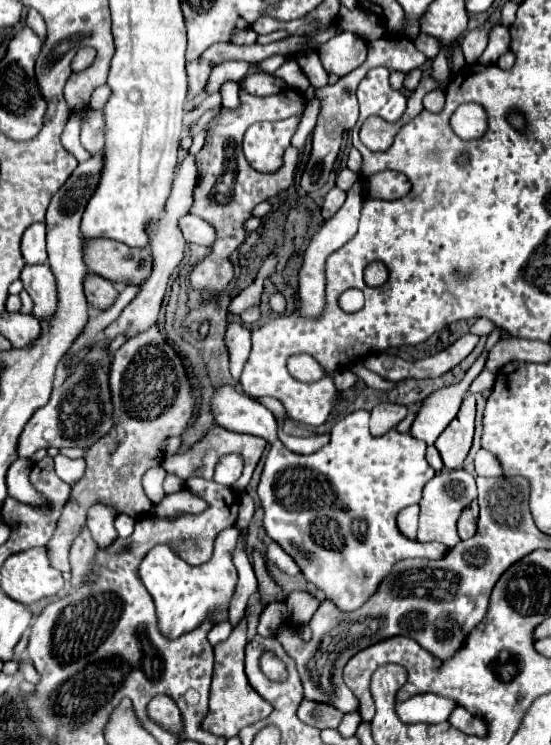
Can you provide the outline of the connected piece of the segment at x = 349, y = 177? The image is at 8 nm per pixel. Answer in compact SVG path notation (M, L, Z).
M345 167L338 173L337 187L341 188L341 190L349 190L358 179L358 174Z

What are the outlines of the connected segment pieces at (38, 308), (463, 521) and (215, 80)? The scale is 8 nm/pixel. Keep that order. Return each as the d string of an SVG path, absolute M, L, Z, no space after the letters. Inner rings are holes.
M39 264L39 266L25 266L21 274L21 282L25 290L29 292L31 300L35 302L33 316L39 320L49 318L55 308L57 308L57 292L55 292L55 276L49 266Z
M473 500L471 506L467 506L467 510L459 516L459 526L457 526L457 530L459 530L459 536L461 536L463 540L465 540L465 538L471 538L471 536L475 534L477 514L479 514L479 510L477 510L477 500Z
M223 62L223 64L215 66L215 70L211 72L211 76L207 80L205 94L200 96L197 101L201 101L206 96L213 94L213 92L219 92L219 88L221 88L221 84L225 80L241 82L247 76L249 68L251 68L251 64L247 64L247 62Z

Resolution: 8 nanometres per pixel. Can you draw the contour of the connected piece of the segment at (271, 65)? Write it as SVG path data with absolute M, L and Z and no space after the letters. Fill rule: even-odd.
M271 56L271 58L265 58L265 60L257 62L255 68L261 70L261 72L269 72L269 74L273 74L285 60L287 60L287 56Z

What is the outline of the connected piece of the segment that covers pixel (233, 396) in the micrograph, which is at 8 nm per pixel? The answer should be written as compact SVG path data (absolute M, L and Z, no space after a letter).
M231 384L215 388L211 398L215 422L233 432L249 432L261 438L277 438L277 422L273 414L257 400L241 394Z

